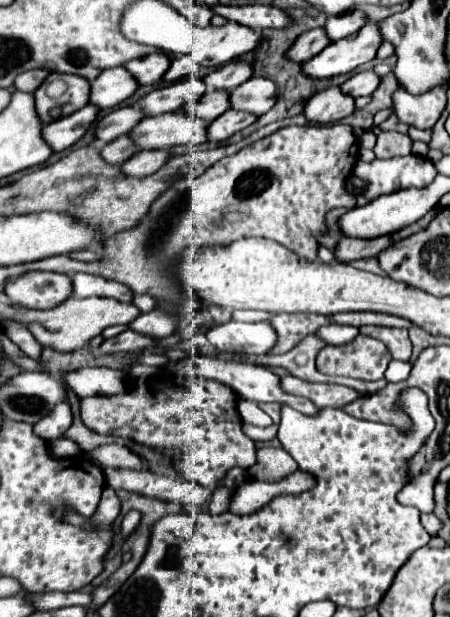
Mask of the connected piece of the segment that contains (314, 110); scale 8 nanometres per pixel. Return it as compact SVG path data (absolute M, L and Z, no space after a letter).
M328 88L316 92L304 106L304 118L308 122L332 124L354 112L354 98L342 94L340 88Z

